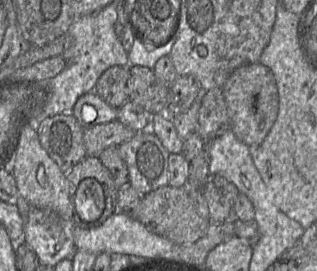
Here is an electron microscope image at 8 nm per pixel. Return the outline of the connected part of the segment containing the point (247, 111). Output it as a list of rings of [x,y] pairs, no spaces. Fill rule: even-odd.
[[[260,62],[242,65],[231,73],[222,90],[232,132],[248,146],[259,145],[271,130],[279,110],[278,89],[271,69]]]

